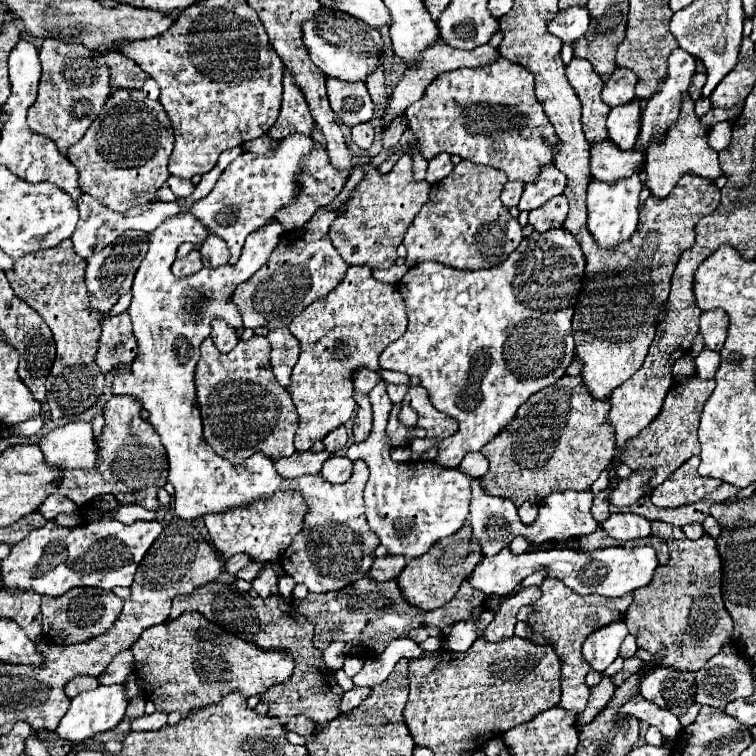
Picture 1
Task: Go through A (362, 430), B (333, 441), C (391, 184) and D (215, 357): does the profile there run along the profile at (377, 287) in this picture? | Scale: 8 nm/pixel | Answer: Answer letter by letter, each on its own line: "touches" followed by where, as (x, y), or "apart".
A: touches (355, 402)
B: touches (332, 429)
C: touches (362, 265)
D: touches (298, 417)

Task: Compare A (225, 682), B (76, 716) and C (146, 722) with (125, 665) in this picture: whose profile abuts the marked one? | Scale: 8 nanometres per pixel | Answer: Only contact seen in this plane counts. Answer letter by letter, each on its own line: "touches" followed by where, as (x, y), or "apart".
A: touches (133, 660)
B: touches (112, 684)
C: apart

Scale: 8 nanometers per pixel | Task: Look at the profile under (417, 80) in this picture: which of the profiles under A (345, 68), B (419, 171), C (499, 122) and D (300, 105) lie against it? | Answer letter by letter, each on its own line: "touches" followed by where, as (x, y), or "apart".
A: apart
B: apart
C: touches (445, 72)
D: apart

